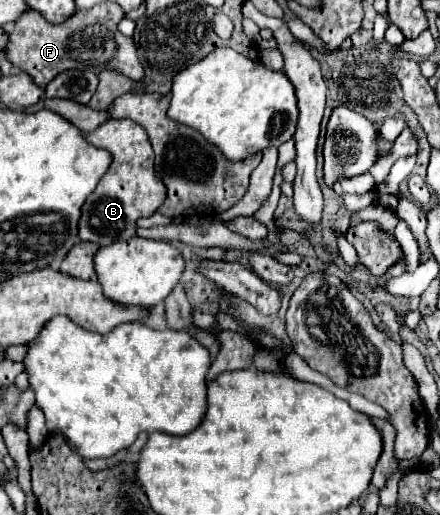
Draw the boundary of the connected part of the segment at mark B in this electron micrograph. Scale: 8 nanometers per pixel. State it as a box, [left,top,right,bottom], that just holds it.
[78,119,166,245]

